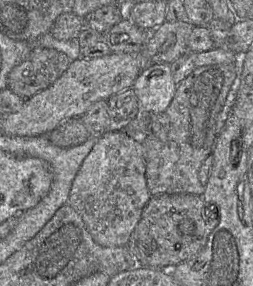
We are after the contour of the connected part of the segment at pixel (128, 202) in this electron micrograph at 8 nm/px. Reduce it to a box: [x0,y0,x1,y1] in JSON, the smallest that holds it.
[67,131,151,247]

